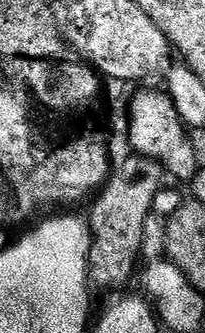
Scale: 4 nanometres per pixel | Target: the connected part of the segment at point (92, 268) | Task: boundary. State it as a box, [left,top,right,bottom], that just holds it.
[87,154,167,291]

